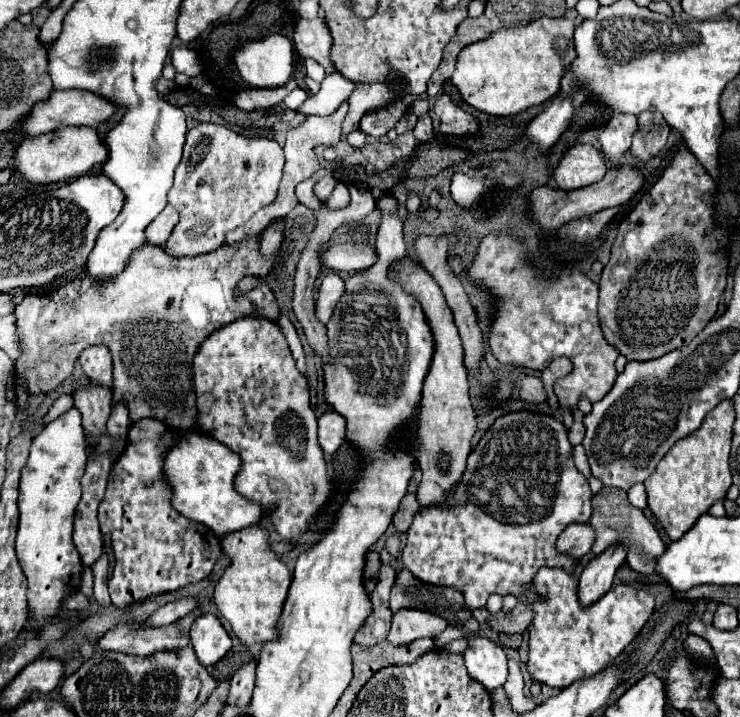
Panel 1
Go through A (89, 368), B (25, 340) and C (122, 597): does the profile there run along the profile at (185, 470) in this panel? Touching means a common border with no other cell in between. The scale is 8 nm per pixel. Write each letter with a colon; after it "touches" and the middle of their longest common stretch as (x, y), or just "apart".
A: apart
B: touches (189, 429)
C: touches (170, 493)

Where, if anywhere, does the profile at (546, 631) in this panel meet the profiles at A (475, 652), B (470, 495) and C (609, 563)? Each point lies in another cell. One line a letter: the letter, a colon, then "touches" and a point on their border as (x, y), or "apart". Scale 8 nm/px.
A: apart
B: touches (552, 566)
C: touches (594, 599)

